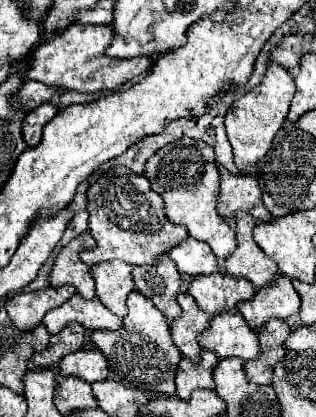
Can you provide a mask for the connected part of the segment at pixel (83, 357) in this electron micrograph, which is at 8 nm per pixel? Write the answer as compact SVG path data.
M79 350L67 354L59 364L61 376L79 376L85 382L107 380L107 360L99 350Z

